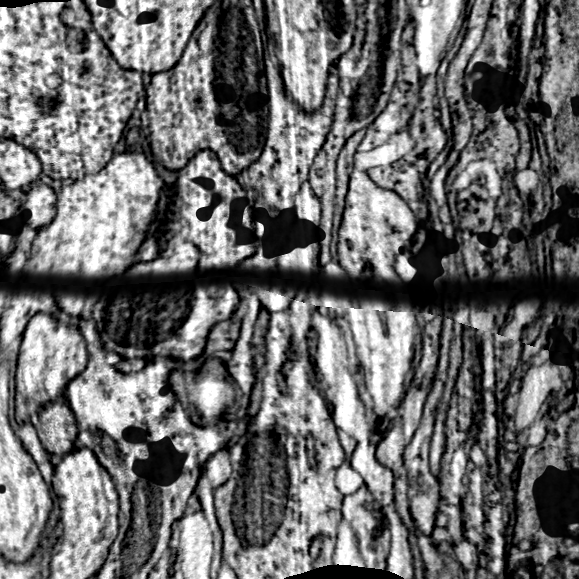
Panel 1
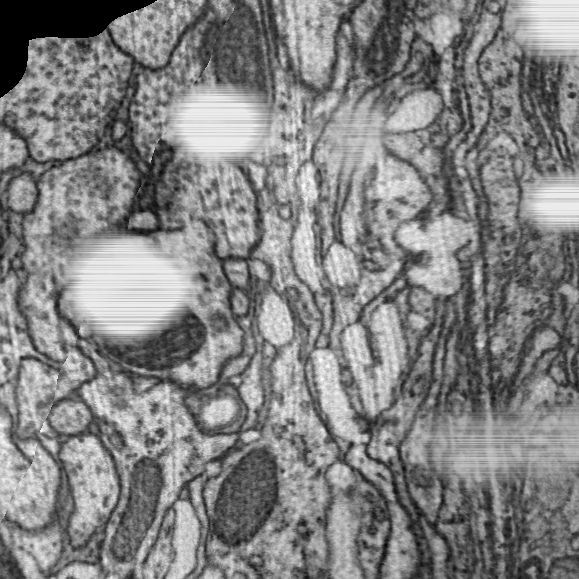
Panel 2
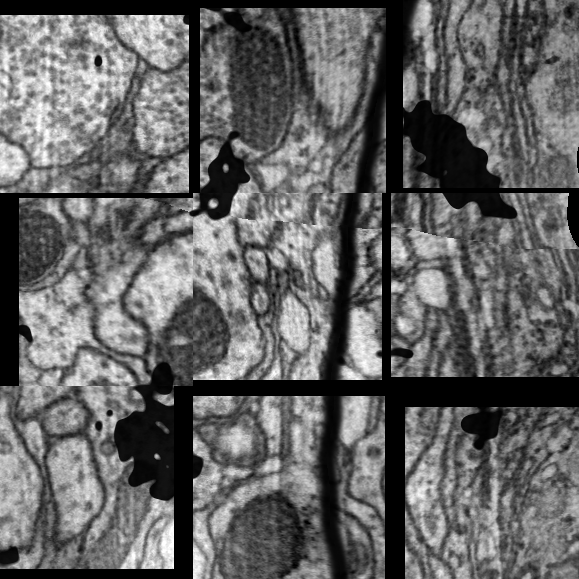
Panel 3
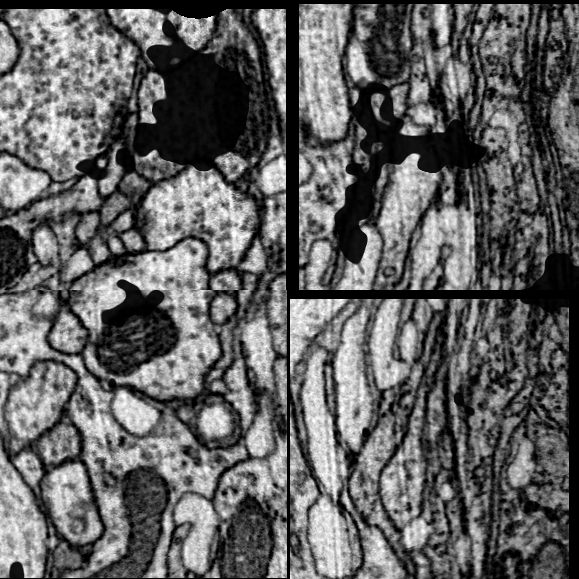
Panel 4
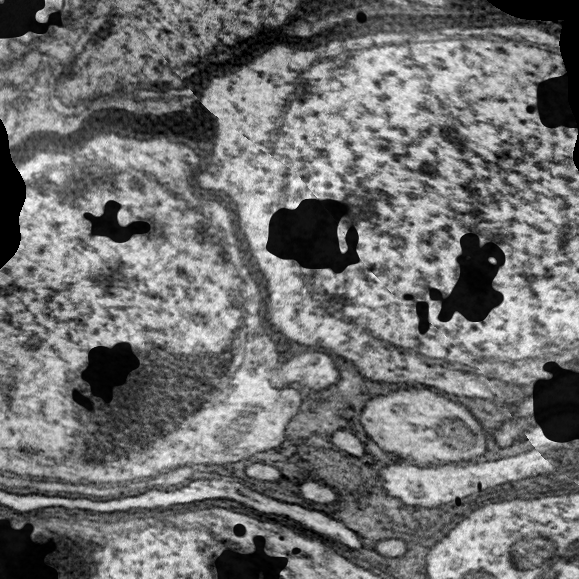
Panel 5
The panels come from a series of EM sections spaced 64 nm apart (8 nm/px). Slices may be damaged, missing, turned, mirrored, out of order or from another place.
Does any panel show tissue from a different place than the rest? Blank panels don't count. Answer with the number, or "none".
5

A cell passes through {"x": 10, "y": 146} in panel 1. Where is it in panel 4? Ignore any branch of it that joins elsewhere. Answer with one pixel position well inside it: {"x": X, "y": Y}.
{"x": 18, "y": 187}

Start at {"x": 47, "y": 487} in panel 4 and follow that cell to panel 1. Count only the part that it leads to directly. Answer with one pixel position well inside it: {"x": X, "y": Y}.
{"x": 88, "y": 498}

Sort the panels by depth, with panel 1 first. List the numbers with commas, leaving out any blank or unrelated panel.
1, 2, 3, 4

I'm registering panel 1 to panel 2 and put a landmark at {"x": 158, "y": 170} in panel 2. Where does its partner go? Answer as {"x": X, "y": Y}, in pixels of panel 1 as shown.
{"x": 159, "y": 198}

